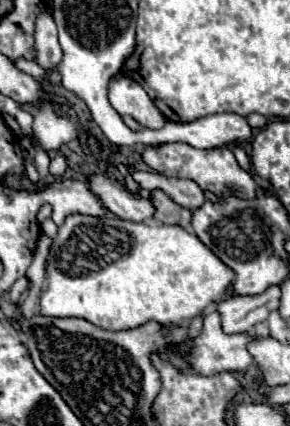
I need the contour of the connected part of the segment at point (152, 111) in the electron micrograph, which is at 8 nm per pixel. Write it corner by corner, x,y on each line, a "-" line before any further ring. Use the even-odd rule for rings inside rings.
114,74
110,80
110,102
120,116
134,116
144,128
162,128
166,124
162,112
154,106
146,90
124,74

